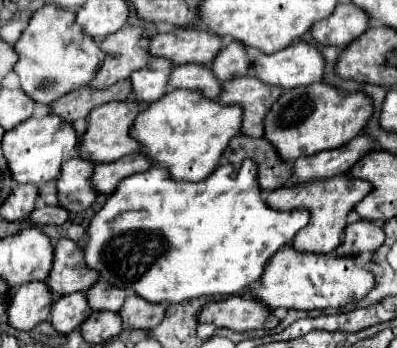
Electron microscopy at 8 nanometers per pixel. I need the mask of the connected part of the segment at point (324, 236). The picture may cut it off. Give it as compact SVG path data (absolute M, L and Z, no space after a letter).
M332 176L332 178L322 178L322 180L312 180L312 182L300 182L296 186L284 186L278 188L276 192L270 192L266 202L268 206L276 210L294 210L294 208L308 208L310 210L310 224L306 224L294 238L292 246L298 250L306 252L322 252L330 254L342 244L342 234L346 228L346 218L348 214L356 208L356 204L372 192L372 184L366 180L350 178L350 176Z

